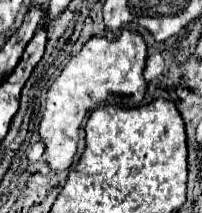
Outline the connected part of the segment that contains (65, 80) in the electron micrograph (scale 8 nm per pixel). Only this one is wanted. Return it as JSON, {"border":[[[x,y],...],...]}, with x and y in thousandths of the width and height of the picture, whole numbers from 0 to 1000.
{"border":[[[609,141],[599,169],[540,188],[520,169],[450,178],[391,254],[371,254],[312,319],[292,366],[233,432],[223,526],[193,582],[203,657],[233,695],[233,761],[272,808],[351,779],[391,667],[391,592],[411,554],[490,488],[678,498],[728,432],[728,376],[708,366],[728,291],[728,207],[688,150]]]}

